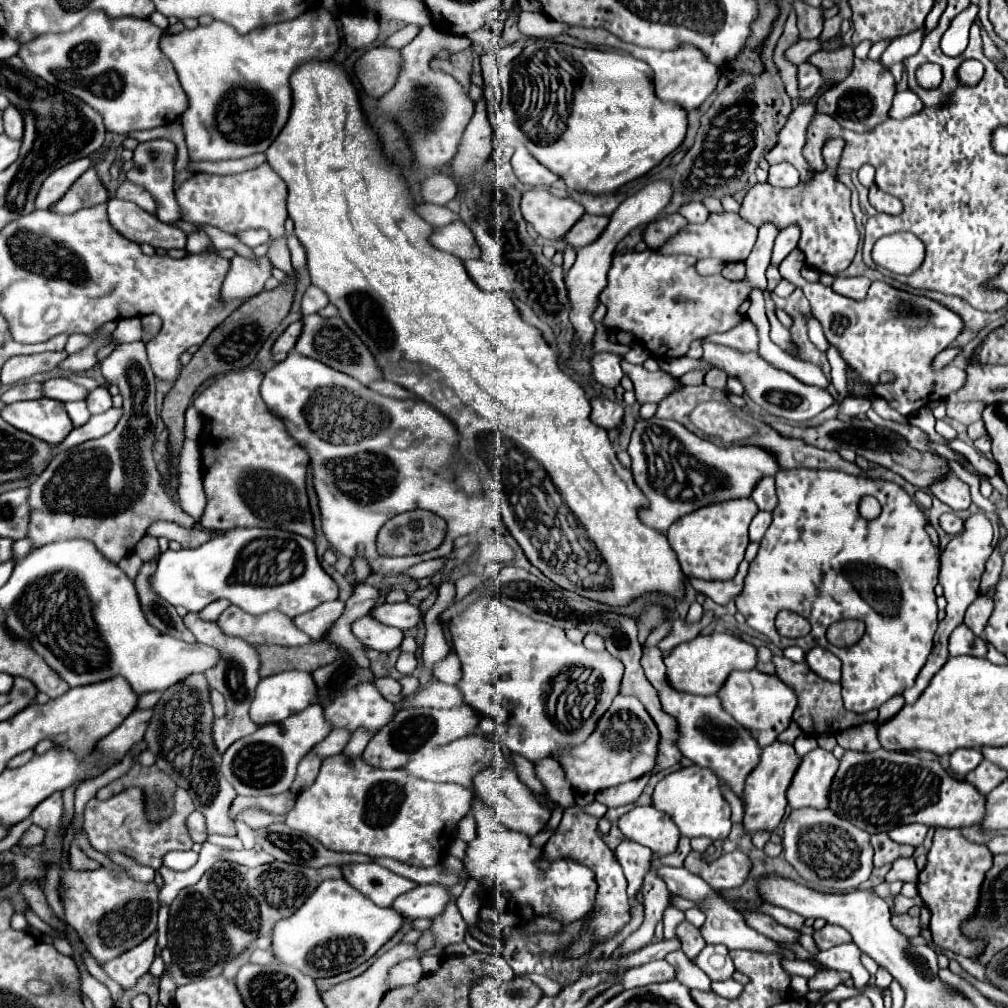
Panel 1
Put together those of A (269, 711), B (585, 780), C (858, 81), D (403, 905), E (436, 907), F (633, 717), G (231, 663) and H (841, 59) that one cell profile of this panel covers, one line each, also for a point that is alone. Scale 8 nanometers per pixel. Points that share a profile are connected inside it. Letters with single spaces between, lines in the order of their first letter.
A
B F
C
D E
G
H

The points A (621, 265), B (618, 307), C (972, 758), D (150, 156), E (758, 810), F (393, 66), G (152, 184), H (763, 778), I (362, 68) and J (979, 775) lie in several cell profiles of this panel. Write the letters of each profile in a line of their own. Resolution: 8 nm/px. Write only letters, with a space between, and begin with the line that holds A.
A B
C
D G
E H
F I
J

